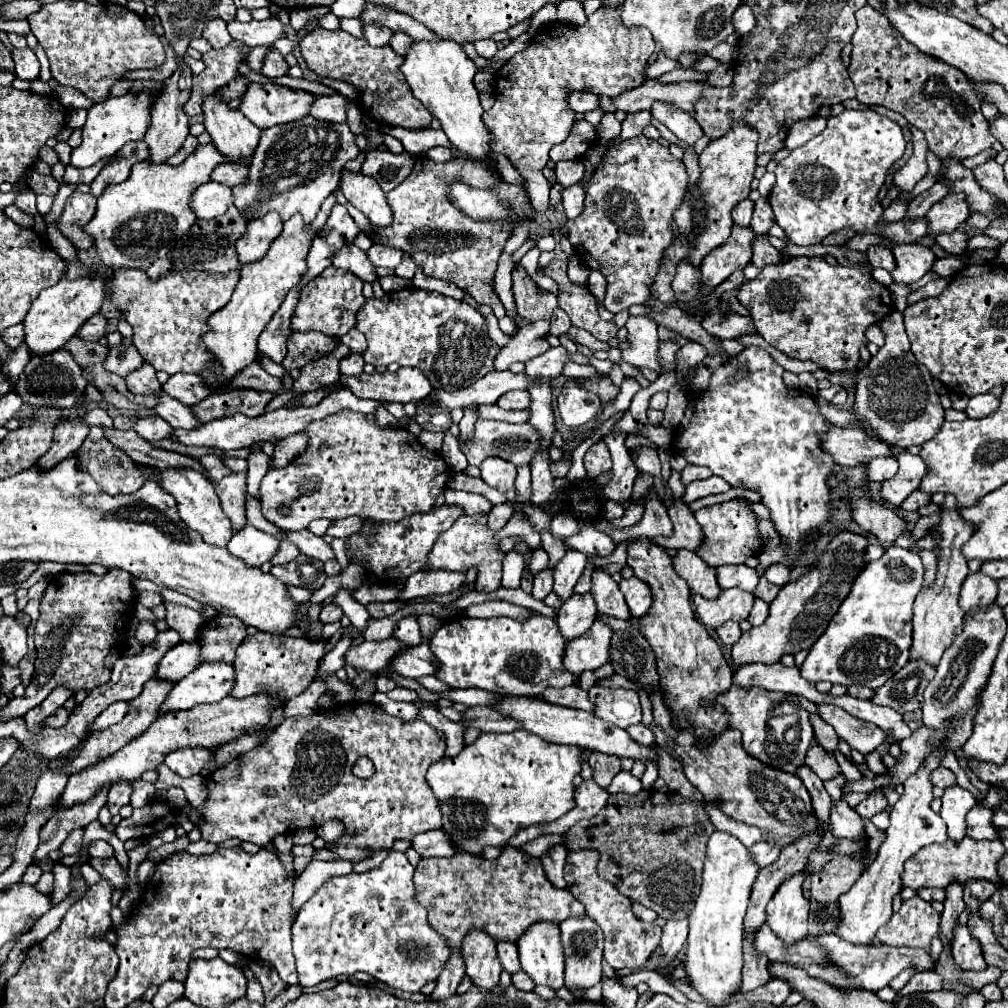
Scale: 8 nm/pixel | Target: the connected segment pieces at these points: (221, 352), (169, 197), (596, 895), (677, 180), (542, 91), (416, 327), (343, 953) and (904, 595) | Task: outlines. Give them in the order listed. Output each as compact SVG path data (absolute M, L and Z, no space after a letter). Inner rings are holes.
M294 215L288 221L284 221L280 235L270 243L268 255L264 259L260 259L258 263L246 265L240 271L240 281L238 281L228 305L224 305L220 311L210 315L210 319L208 319L210 331L204 333L204 345L214 355L214 359L212 359L214 365L210 369L204 369L200 373L200 377L204 379L204 385L212 393L226 389L228 383L244 367L248 367L252 361L256 361L258 335L270 323L272 315L282 305L286 293L292 287L296 287L300 277L304 275L306 255L308 255L312 237L314 237L312 231L304 231L304 223L302 223L300 215ZM216 365L222 367L222 373L216 373L218 371Z
M212 143L198 145L198 149L178 167L166 163L156 167L148 161L136 163L132 175L124 183L108 187L108 191L98 197L96 213L90 223L84 225L84 231L94 239L98 259L110 271L122 267L146 271L150 263L166 257L196 221L196 215L190 209L192 191L210 181L210 173L218 163L224 163L224 155L220 155Z
M576 851L568 853L564 865L564 879L568 883L568 891L586 907L586 915L592 917L600 929L604 931L604 959L616 971L620 969L640 969L646 965L650 955L660 945L662 929L656 923L644 923L632 915L630 899L616 891L614 885L602 881L596 875L596 851Z
M644 135L620 141L612 145L602 161L598 163L590 187L586 191L584 211L580 217L568 221L568 241L574 245L578 259L582 259L590 269L598 269L606 277L604 307L612 313L626 311L630 305L644 303L648 299L648 285L652 283L662 251L672 243L672 213L680 205L688 183L688 173L682 161L674 159L668 147Z
M598 9L588 17L588 23L584 27L568 25L568 23L550 23L544 27L532 43L516 53L512 59L508 59L506 65L496 71L496 101L494 105L484 111L484 123L488 129L494 133L494 145L492 149L496 153L502 153L510 159L514 169L526 179L528 193L532 197L532 207L540 213L546 211L548 207L548 191L550 185L546 177L542 175L542 169L548 163L548 151L552 145L562 143L570 127L574 123L574 111L566 103L566 93L576 89L576 91L590 91L590 93L604 93L606 97L616 97L622 91L634 89L644 83L644 71L648 67L648 57L654 53L654 41L648 29L644 27L624 27L620 19L618 9Z
M404 289L398 293L384 293L380 299L370 297L366 299L364 307L358 311L358 325L356 329L364 333L368 341L368 349L364 351L364 361L378 367L378 365L390 365L398 363L400 367L410 365L422 369L434 389L448 389L456 391L460 387L466 387L470 379L480 379L488 371L492 371L492 363L500 347L488 337L486 331L486 321L484 317L470 307L466 301L458 301L434 291L424 291L424 289Z
M390 851L376 869L330 877L302 905L294 921L292 949L300 985L312 987L320 981L358 971L410 993L436 981L450 951L444 937L428 925L426 909L414 899L412 875L414 867L406 855Z
M898 545L886 547L884 555L878 561L870 561L864 565L864 571L856 575L852 581L850 593L832 617L828 629L824 635L812 645L808 657L804 659L800 673L806 681L818 683L818 681L830 681L840 685L866 685L872 689L882 687L896 671L900 671L908 663L908 649L912 645L912 605L916 595L922 589L922 561L918 553L910 549L902 549Z

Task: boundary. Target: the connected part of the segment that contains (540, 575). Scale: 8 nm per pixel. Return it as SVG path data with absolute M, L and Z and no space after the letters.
M546 567L542 571L538 571L534 575L534 589L532 589L532 595L534 599L544 599L548 593L552 591L552 569Z

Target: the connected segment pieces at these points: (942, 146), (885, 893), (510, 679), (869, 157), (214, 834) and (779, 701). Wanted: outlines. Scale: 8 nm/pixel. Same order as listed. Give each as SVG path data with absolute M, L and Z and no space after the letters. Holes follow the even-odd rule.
M864 5L856 11L856 23L858 29L852 37L852 61L848 67L850 79L856 87L856 99L864 105L884 105L892 111L898 111L906 117L910 125L920 129L928 141L930 151L934 151L938 157L956 155L960 159L972 157L988 147L994 145L994 135L988 131L988 121L980 111L980 97L972 91L966 77L960 69L934 61L934 57L920 53L912 43L908 43L890 23L884 15L880 15L870 5Z
M946 749L932 753L924 761L924 765L912 777L908 777L908 781L904 783L904 793L902 793L900 801L892 807L890 827L886 831L886 839L880 845L874 863L860 875L860 879L850 887L850 891L840 895L840 899L838 899L840 923L836 929L836 935L840 939L854 943L854 945L872 943L876 937L876 931L882 925L886 925L892 917L892 899L902 889L900 873L902 873L904 861L910 859L920 847L930 845L930 843L942 843L948 839L946 837L946 823L942 821L940 815L936 815L930 809L930 801L932 801L930 771L940 765L940 759L944 753L946 753Z
M528 609L530 615L526 621L518 621L514 617L492 617L492 619L474 619L468 615L456 615L450 621L442 623L442 627L430 637L430 651L434 653L436 673L434 677L444 681L452 689L478 687L490 693L500 695L528 695L534 697L542 693L544 687L566 687L574 685L578 677L568 673L562 667L562 655L566 641L558 633L556 621L546 617L534 609Z
M844 109L840 115L828 117L828 125L822 133L778 161L776 185L768 195L776 223L796 245L816 245L842 227L854 227L858 233L866 229L880 233L892 241L888 247L914 243L926 235L926 219L914 223L898 221L876 231L876 223L882 217L878 193L884 187L888 167L902 157L904 147L906 139L900 125L872 109Z
M350 703L336 711L288 717L262 745L238 755L226 767L216 769L206 777L210 799L198 809L206 819L206 823L198 825L202 839L222 843L230 837L238 837L264 847L280 833L290 833L298 827L318 827L322 821L334 817L344 823L346 835L336 843L330 843L330 849L336 851L340 859L368 859L368 849L390 849L398 839L412 839L412 835L440 829L440 801L428 787L426 771L432 763L444 757L444 749L446 743L436 735L436 729L424 721L414 719L404 723L398 717L386 715L382 707L372 703ZM362 755L368 755L375 767L375 773L368 779L360 779L352 773L356 759Z
M730 687L730 691L726 691L724 695L718 695L718 703L724 707L728 715L728 727L738 729L742 733L742 747L748 751L748 755L760 759L764 765L770 765L772 769L780 769L786 773L796 773L800 765L804 765L804 755L814 741L814 733L808 721L808 711L800 707L796 695L774 693L764 689L744 691L740 687ZM796 729L796 741L788 741L786 735Z

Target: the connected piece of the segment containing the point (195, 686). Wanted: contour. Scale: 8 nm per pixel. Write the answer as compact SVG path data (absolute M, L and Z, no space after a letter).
M202 663L190 675L174 683L170 695L166 695L160 705L158 717L164 717L170 711L192 709L200 703L216 703L224 699L234 681L234 667L226 663Z

